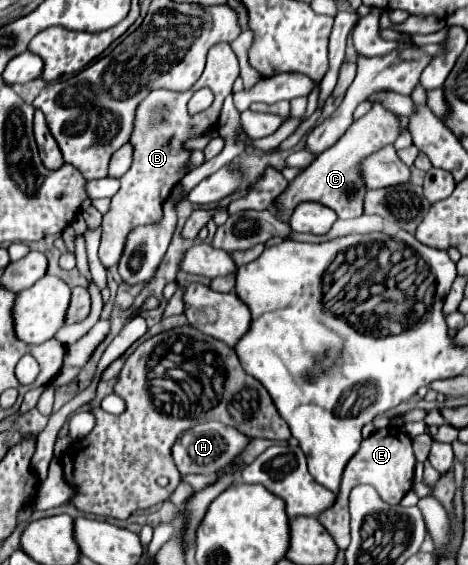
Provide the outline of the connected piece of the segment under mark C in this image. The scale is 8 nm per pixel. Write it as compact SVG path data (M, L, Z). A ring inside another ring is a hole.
M372 105L372 111L366 113L362 119L354 121L344 137L340 137L340 141L336 145L332 145L332 149L324 151L322 155L318 155L318 159L306 167L290 185L288 189L278 197L276 201L276 217L284 223L290 221L292 211L296 209L298 203L304 201L316 201L316 203L324 203L326 207L334 209L336 215L340 219L354 219L362 215L362 205L364 205L364 181L360 177L358 165L364 157L372 155L374 151L382 149L388 143L394 143L396 137L400 133L400 123L398 117L390 111L386 111L382 105Z

